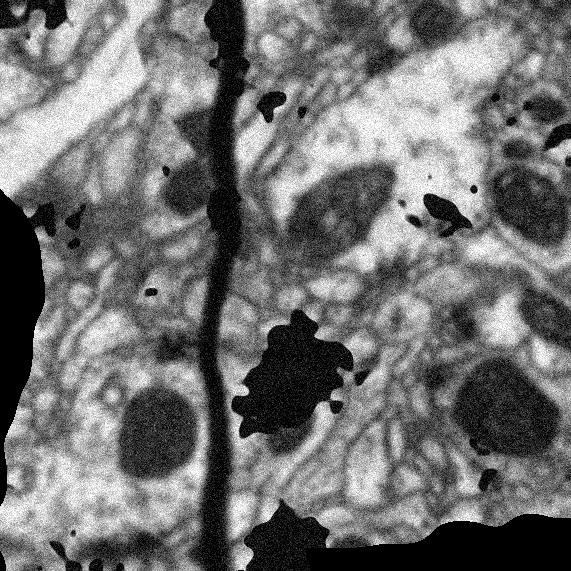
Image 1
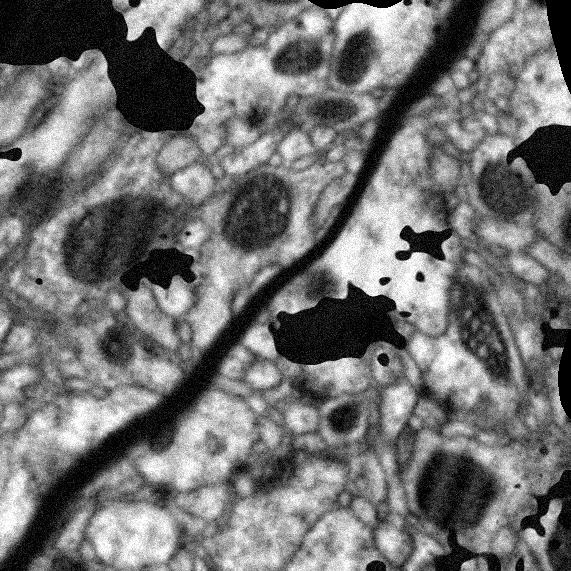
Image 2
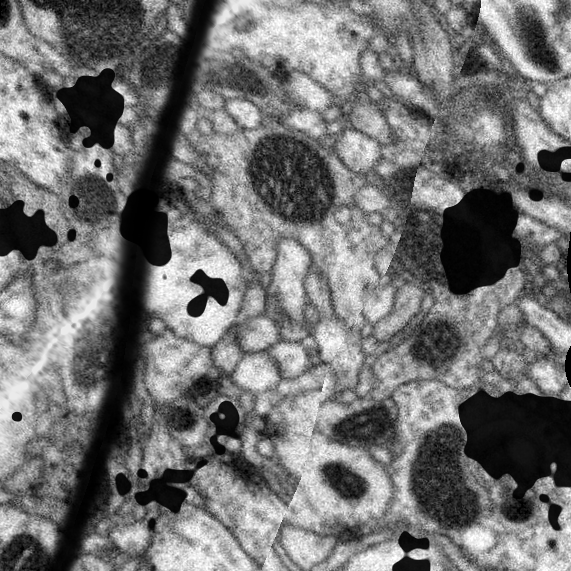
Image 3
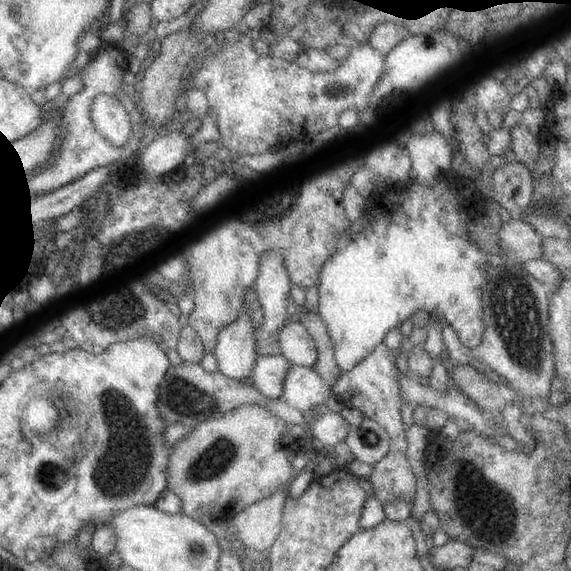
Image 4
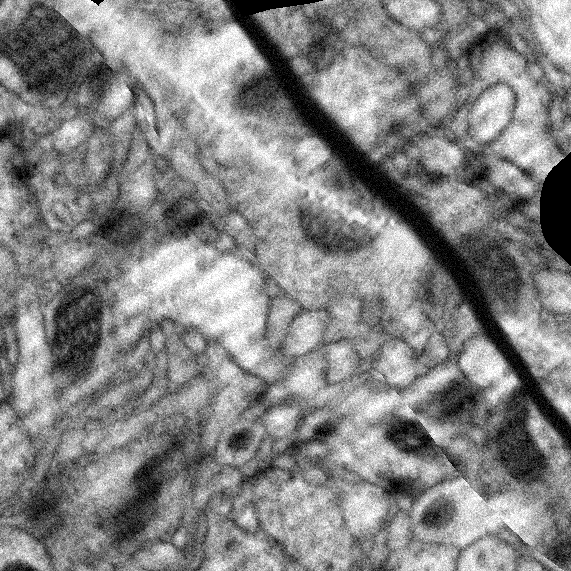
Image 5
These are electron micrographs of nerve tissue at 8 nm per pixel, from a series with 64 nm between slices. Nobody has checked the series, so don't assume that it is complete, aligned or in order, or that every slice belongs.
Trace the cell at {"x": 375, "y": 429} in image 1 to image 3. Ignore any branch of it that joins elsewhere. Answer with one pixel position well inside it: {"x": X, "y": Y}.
{"x": 194, "y": 562}

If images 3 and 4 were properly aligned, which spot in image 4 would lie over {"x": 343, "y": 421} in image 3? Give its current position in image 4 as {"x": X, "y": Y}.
{"x": 218, "y": 394}

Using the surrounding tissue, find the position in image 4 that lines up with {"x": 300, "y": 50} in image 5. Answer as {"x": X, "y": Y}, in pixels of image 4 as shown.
{"x": 286, "y": 34}

